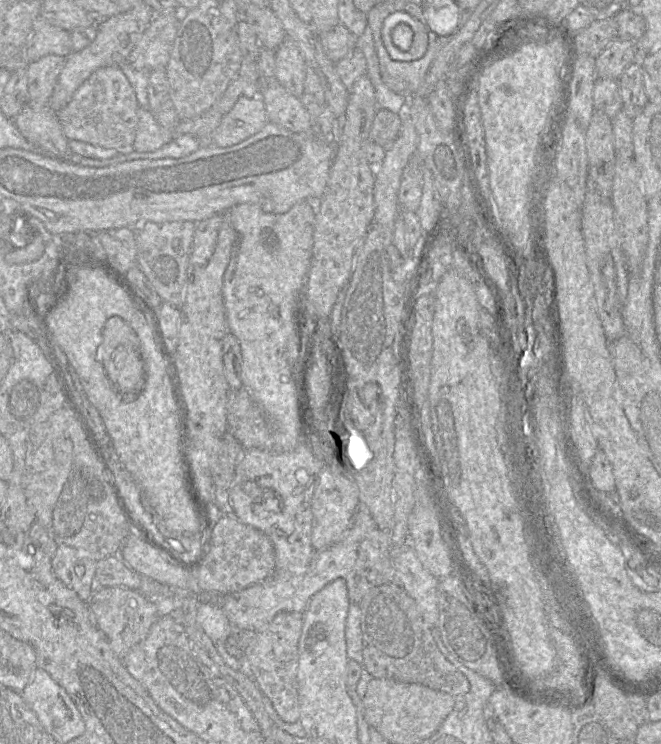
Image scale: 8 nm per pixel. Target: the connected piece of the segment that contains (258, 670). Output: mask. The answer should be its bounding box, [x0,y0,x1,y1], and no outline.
[245,612,303,723]

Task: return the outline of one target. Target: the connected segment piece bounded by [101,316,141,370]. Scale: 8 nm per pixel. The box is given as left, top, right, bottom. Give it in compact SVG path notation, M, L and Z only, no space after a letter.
M113 316L103 330L101 349L105 350L105 365L108 370L113 352L118 346L131 347L141 356L140 341L135 331L120 317Z

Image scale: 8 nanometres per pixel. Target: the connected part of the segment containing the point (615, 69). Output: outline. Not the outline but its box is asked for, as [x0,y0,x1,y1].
[596,39,638,80]

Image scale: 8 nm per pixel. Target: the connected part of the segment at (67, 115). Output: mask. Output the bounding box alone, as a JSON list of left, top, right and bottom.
[57,66,139,154]

